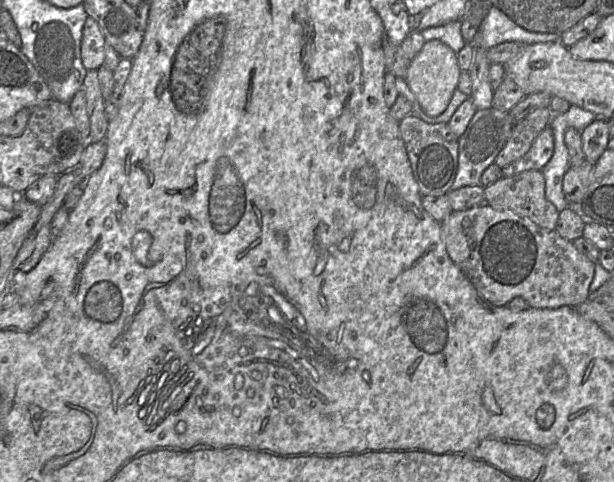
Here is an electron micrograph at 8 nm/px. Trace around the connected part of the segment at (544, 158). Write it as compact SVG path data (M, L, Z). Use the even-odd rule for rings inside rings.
M548 125L536 137L526 154L502 168L503 177L511 177L527 170L541 170L552 157L553 151L554 133Z

